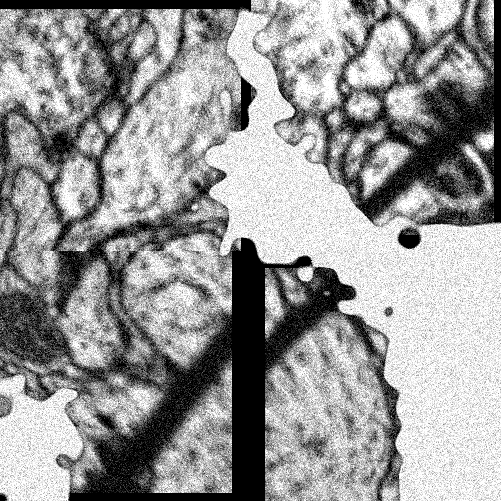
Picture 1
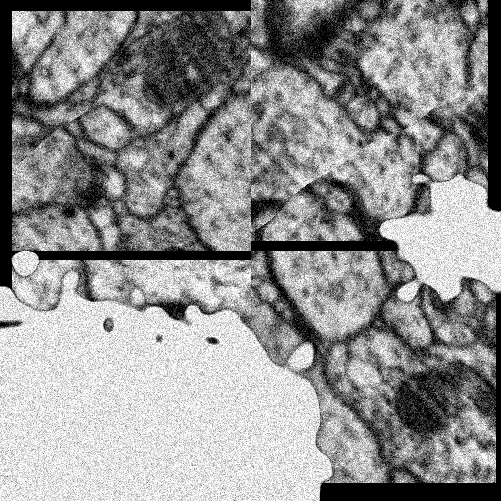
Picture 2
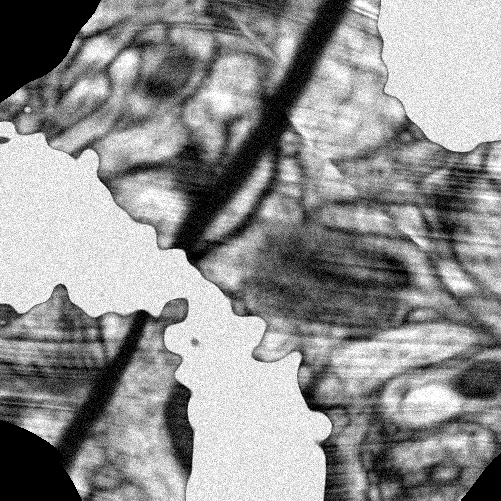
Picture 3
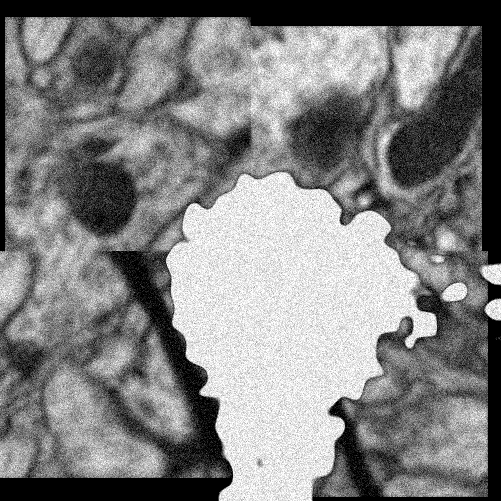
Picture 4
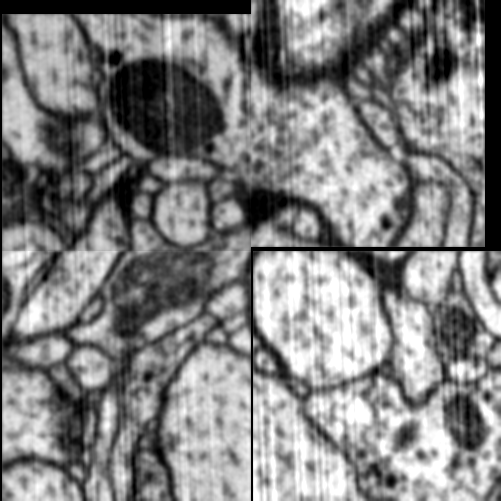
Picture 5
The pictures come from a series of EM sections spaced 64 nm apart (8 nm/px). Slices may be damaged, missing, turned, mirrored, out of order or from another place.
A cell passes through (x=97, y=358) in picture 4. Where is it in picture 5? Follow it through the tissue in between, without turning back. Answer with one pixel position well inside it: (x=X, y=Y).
(x=495, y=318)

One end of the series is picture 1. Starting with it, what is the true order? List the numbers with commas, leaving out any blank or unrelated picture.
1, 4, 2, 3, 5

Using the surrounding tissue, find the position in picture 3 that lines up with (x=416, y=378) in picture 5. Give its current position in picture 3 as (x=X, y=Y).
(x=249, y=66)

